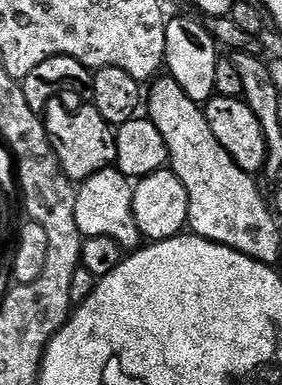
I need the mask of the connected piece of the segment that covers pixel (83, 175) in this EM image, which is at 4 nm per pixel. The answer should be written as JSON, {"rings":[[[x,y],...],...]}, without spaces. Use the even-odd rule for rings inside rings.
{"rings":[[[66,101],[51,102],[45,111],[47,134],[51,137],[53,148],[57,152],[57,160],[61,168],[76,183],[86,180],[97,172],[108,169],[117,156],[115,130],[104,120],[101,112],[97,112],[94,105],[86,104],[80,110],[70,110]]]}

